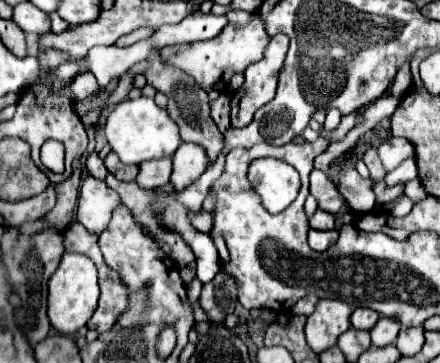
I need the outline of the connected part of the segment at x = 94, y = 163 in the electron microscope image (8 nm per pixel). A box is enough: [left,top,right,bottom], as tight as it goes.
[85,155,107,179]

